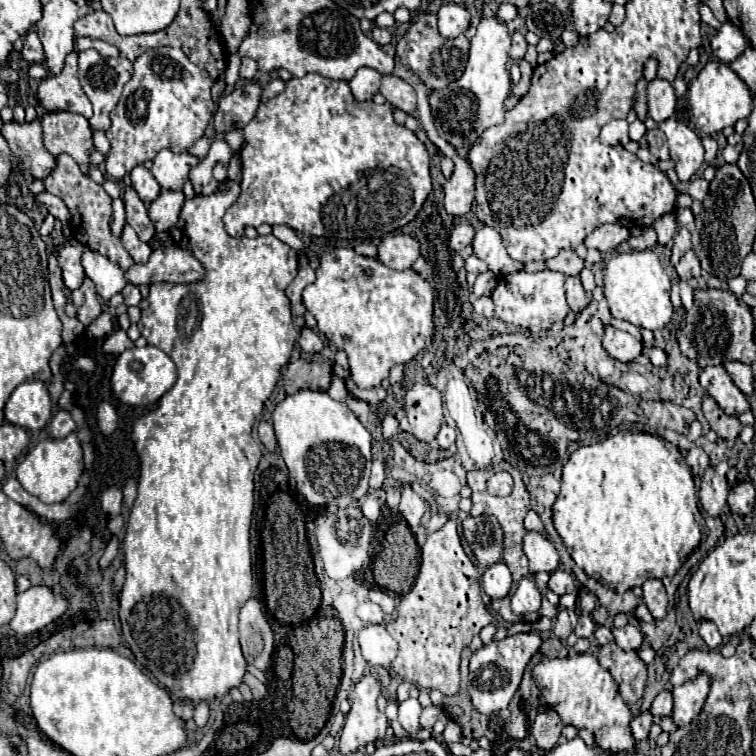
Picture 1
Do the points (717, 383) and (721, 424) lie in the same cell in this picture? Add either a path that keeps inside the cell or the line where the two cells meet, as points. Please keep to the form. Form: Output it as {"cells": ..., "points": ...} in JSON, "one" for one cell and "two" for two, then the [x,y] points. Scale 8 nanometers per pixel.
{"cells":"two","points":[[706,394],[712,396],[726,414],[738,417]]}

